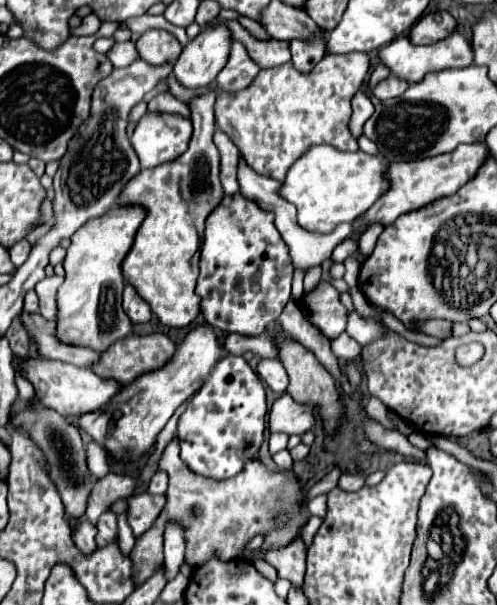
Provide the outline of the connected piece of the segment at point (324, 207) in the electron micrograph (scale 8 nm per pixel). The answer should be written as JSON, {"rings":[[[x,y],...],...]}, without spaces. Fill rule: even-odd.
{"rings":[[[330,144],[312,146],[290,168],[280,194],[298,208],[298,224],[308,232],[328,234],[340,222],[354,222],[380,196],[390,190],[386,178],[388,162],[380,154],[372,156],[362,150],[342,152]]]}

